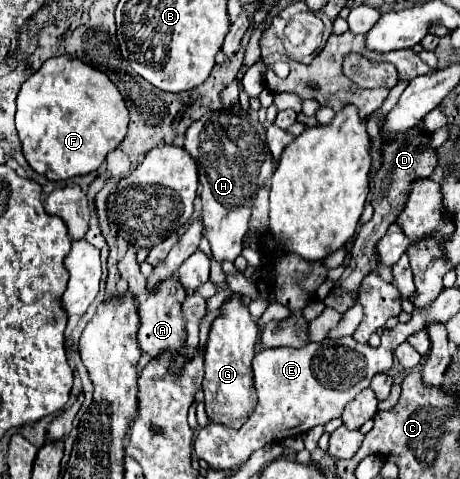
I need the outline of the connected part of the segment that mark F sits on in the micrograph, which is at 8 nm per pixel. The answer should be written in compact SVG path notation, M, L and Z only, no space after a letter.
M60 55L44 65L18 93L16 131L28 165L50 181L64 181L96 171L128 131L128 109L106 73L72 55Z

